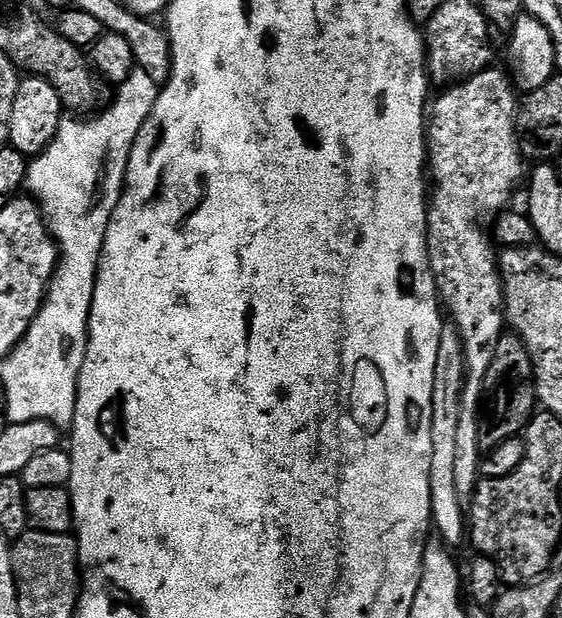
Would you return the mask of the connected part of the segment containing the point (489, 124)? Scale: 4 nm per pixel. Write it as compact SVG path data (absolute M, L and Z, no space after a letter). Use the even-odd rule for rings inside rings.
M478 72L476 76L440 91L443 93L435 109L434 104L430 109L429 131L426 133L429 176L433 181L427 214L431 272L446 311L449 316L451 311L455 319L453 328L463 340L467 363L467 377L461 394L461 422L457 424L457 494L465 502L474 496L481 479L479 418L483 379L489 370L489 362L493 362L497 342L505 334L503 278L499 275L496 245L488 229L487 232L483 229L483 223L510 205L507 203L519 179L525 176L525 157L519 150L517 131L517 92L508 73L503 72Z

